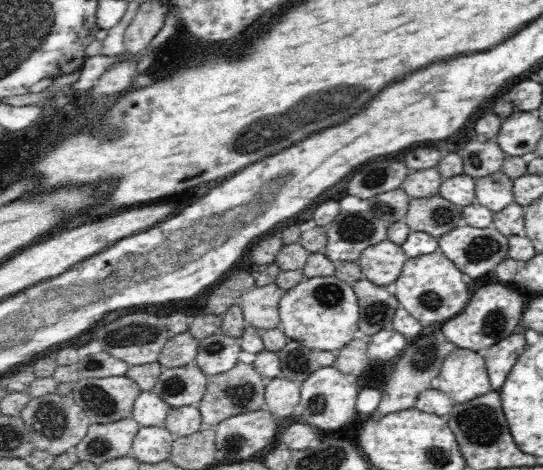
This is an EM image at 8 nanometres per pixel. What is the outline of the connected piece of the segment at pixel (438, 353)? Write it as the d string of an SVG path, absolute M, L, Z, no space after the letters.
M440 330L430 336L420 336L412 346L408 346L402 354L394 360L394 372L388 378L382 400L378 408L370 414L373 420L382 420L384 416L392 415L394 412L410 410L415 408L418 396L426 390L432 389L432 380L438 376L442 363L446 356L452 353L456 347L452 345Z

